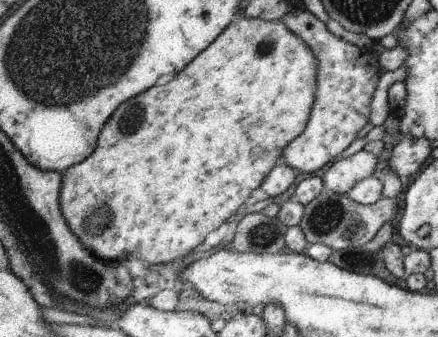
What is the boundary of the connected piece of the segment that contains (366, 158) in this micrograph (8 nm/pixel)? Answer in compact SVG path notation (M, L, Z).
M361 149L349 158L334 161L323 176L326 192L346 195L349 189L365 178L372 177L378 166L378 157Z

